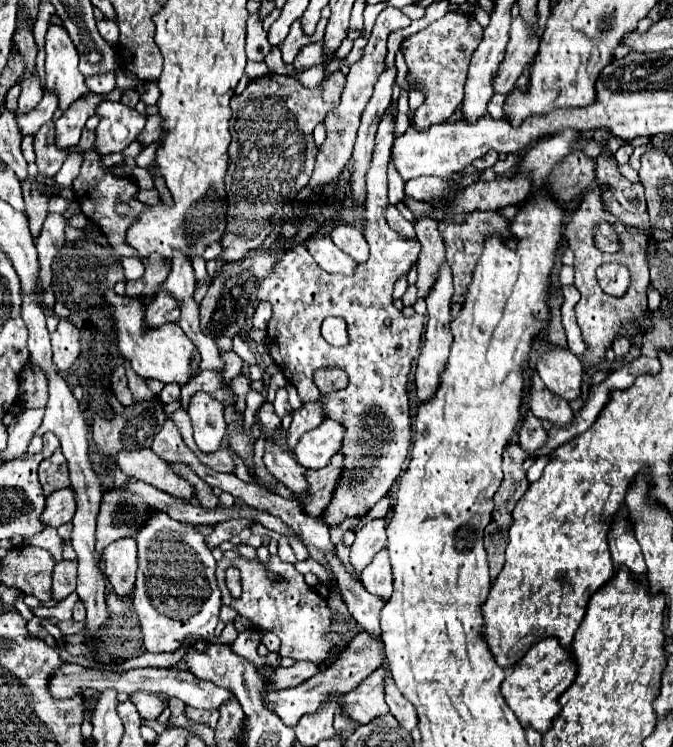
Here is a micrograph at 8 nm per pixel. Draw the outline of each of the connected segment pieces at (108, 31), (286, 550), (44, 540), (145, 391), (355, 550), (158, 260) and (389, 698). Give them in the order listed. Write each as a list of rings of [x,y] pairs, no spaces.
[[[101,20],[99,24],[97,24],[97,28],[99,28],[99,34],[107,40],[107,44],[111,44],[111,46],[117,46],[117,36],[119,36],[119,28],[117,28],[117,24],[115,22],[109,22],[109,20]]]
[[[281,538],[279,540],[279,558],[281,560],[285,560],[285,562],[291,562],[291,564],[295,564],[297,562],[297,558],[295,558],[295,554],[293,554],[293,550],[291,550],[291,546],[289,546],[289,542],[285,540],[285,538]]]
[[[45,528],[41,534],[35,534],[35,536],[27,536],[25,538],[27,544],[35,544],[35,546],[41,546],[45,550],[49,550],[55,560],[59,562],[61,560],[61,552],[63,552],[63,540],[61,536],[57,534],[57,528]]]
[[[125,364],[125,368],[127,368],[127,380],[129,380],[129,388],[131,388],[131,392],[133,392],[133,398],[139,400],[139,402],[143,402],[143,400],[155,400],[155,394],[147,388],[145,380],[143,380],[141,376],[137,376],[137,374],[131,370],[131,366]]]
[[[375,518],[363,524],[363,528],[357,532],[357,538],[351,546],[351,564],[357,572],[361,572],[373,560],[375,552],[379,552],[387,544],[385,528],[387,528],[387,520]]]
[[[151,254],[149,258],[143,258],[143,264],[145,264],[143,278],[127,282],[125,294],[153,298],[161,290],[161,286],[167,280],[171,268],[169,268],[169,264],[159,254]]]
[[[389,676],[387,678],[387,686],[385,686],[385,702],[387,702],[387,706],[389,706],[389,710],[391,710],[391,714],[399,720],[399,724],[405,728],[405,730],[413,730],[413,728],[417,728],[417,712],[415,712],[415,708],[401,696],[401,692],[397,690],[397,686],[395,686],[395,682],[393,682],[393,678]]]

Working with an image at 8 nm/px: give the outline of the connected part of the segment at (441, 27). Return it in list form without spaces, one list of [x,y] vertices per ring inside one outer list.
[[[447,12],[441,20],[425,30],[403,38],[401,52],[409,66],[407,82],[411,90],[425,92],[425,102],[415,110],[415,128],[429,128],[431,124],[447,120],[463,100],[463,84],[467,78],[467,64],[479,46],[483,26],[475,18],[461,12]]]

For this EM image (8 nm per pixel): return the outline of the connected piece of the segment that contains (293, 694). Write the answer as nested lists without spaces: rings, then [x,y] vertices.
[[[361,630],[361,632],[357,632],[357,634],[353,636],[353,640],[349,642],[347,650],[341,654],[341,658],[339,658],[333,666],[329,666],[327,670],[317,672],[313,678],[305,680],[303,684],[299,684],[299,686],[295,686],[295,688],[269,692],[269,694],[265,696],[265,704],[267,704],[267,708],[273,710],[287,726],[295,728],[295,724],[299,722],[299,718],[301,718],[303,714],[315,712],[329,694],[333,696],[333,700],[337,700],[337,696],[351,692],[359,682],[363,682],[371,672],[375,672],[383,662],[385,662],[385,646],[383,646],[381,638],[375,638],[375,636],[369,634],[367,630]]]

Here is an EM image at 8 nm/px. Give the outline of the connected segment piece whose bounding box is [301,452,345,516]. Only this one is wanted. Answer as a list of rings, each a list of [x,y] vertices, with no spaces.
[[[337,452],[329,464],[325,468],[319,468],[319,470],[307,470],[305,476],[307,476],[307,482],[309,482],[309,494],[307,494],[307,500],[301,500],[303,504],[303,510],[309,514],[309,516],[321,516],[325,512],[325,508],[329,506],[333,494],[335,494],[335,488],[345,472],[345,466],[343,466],[343,454]]]

